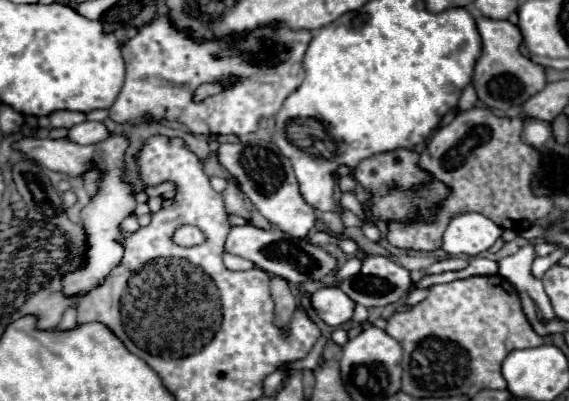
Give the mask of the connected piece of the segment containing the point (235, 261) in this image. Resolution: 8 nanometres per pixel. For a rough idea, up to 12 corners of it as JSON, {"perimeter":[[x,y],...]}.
{"perimeter":[[224,254],[224,264],[230,270],[250,270],[252,262]]}

